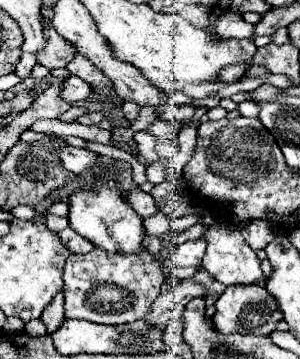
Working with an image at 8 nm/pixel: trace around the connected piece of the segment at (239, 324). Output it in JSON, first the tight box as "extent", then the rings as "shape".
{"extent":[212,283,284,335],"shape":[[[262,283],[252,285],[230,285],[216,301],[216,315],[212,317],[220,333],[252,333],[252,335],[270,335],[276,329],[276,323],[284,317],[278,307],[278,301],[264,289]]]}

